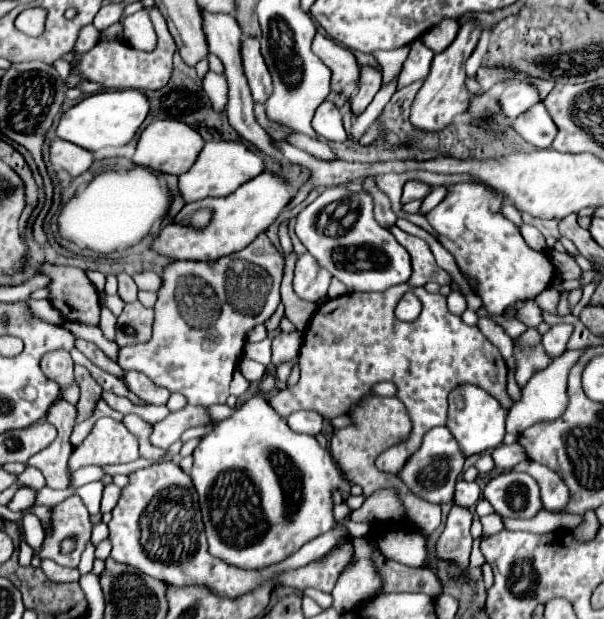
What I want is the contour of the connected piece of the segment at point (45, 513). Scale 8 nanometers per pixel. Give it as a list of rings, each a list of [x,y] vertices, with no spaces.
[[[33,506],[27,511],[32,512],[34,515],[38,516],[39,520],[42,523],[42,526],[44,528],[45,534],[51,533],[51,508],[49,507],[42,507],[42,506]]]

